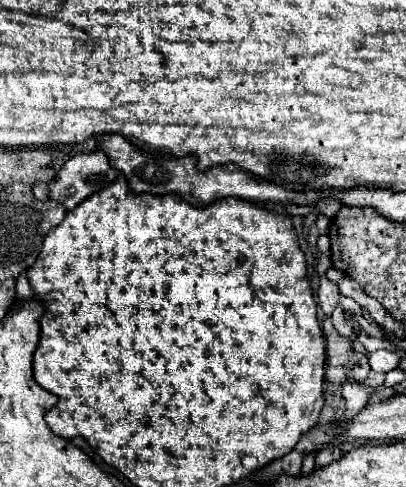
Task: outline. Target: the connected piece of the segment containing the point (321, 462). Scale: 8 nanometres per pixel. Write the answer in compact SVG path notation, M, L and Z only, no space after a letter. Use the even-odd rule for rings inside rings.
M327 446L327 448L323 448L317 456L315 456L315 468L321 468L321 466L327 466L327 464L331 464L331 462L335 462L335 460L339 460L341 458L341 448L337 446Z

